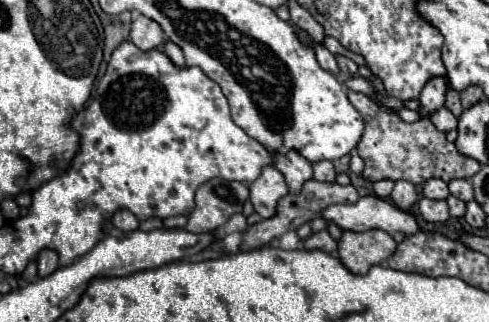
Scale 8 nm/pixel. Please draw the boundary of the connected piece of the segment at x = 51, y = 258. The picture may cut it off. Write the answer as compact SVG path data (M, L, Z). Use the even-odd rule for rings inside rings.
M44 249L38 257L38 277L46 277L58 269L58 255L52 249Z

